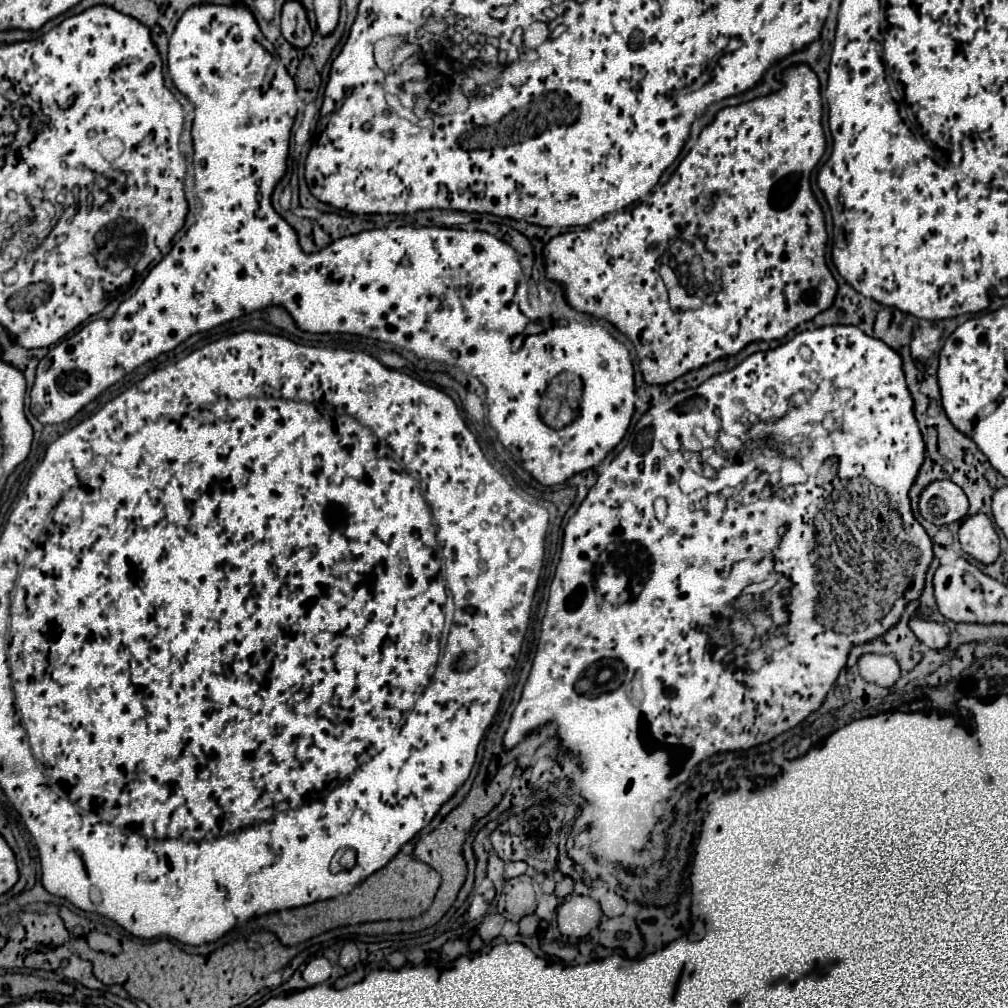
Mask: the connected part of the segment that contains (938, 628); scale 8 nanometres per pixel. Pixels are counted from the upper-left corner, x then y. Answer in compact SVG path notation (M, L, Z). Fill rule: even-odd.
M914 618L914 620L910 620L910 628L926 648L944 650L950 642L950 636L946 634L944 626L938 624L938 622L930 622L930 620L924 620L924 618Z

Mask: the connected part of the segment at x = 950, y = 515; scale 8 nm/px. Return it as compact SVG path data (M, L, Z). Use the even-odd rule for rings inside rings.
M950 480L932 482L920 496L920 514L936 526L946 526L968 514L968 498Z

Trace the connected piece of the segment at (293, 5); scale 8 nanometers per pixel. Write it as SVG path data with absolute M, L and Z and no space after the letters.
M286 2L282 8L282 36L296 48L306 48L312 42L312 28L306 10L300 2Z

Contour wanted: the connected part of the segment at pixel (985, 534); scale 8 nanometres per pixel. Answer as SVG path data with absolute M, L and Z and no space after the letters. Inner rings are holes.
M986 514L966 518L960 526L962 550L982 564L992 564L1000 556L1000 540Z

